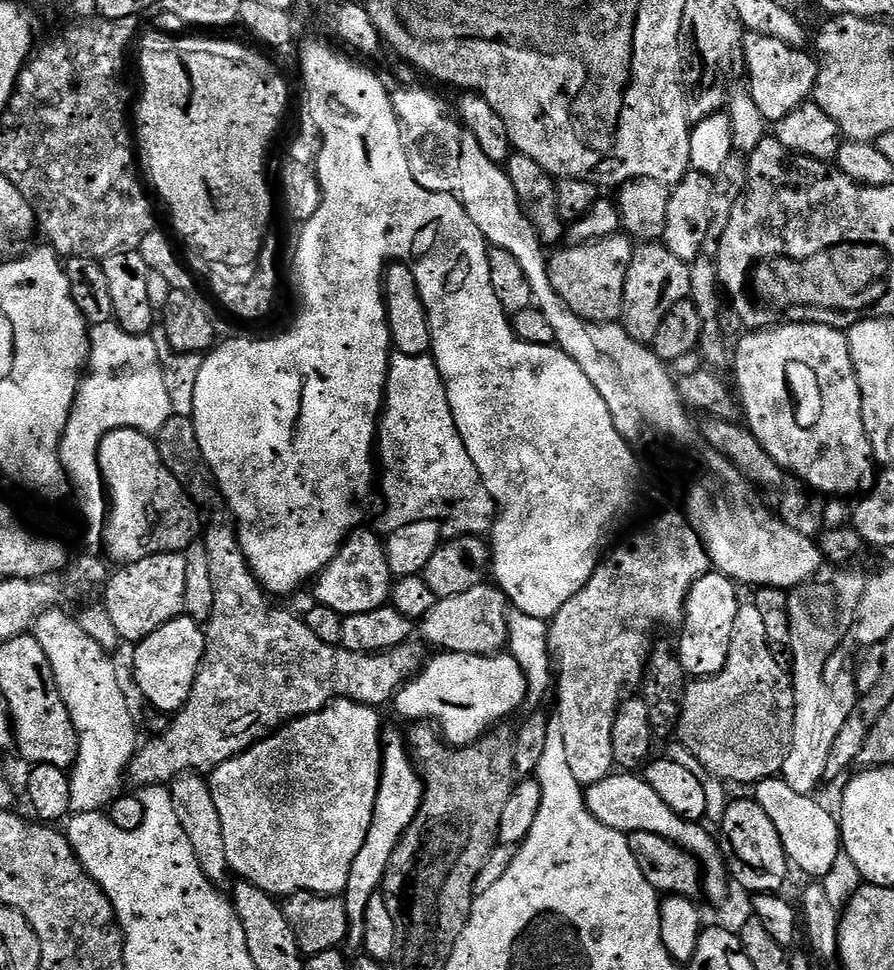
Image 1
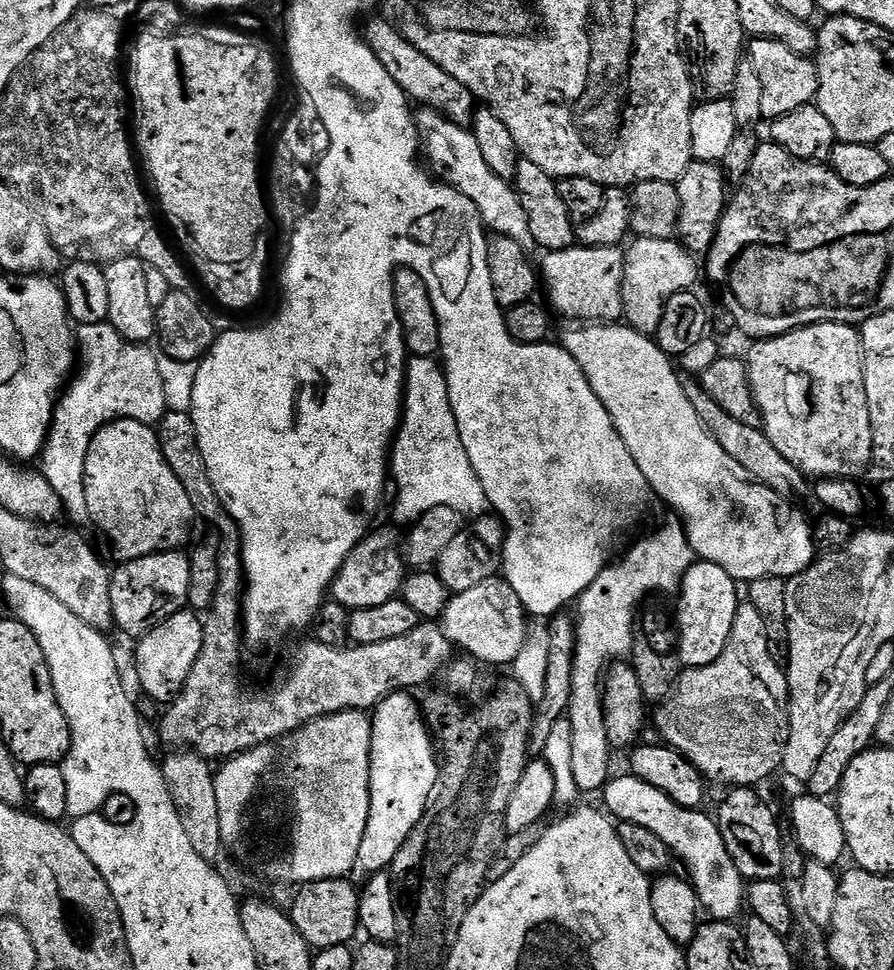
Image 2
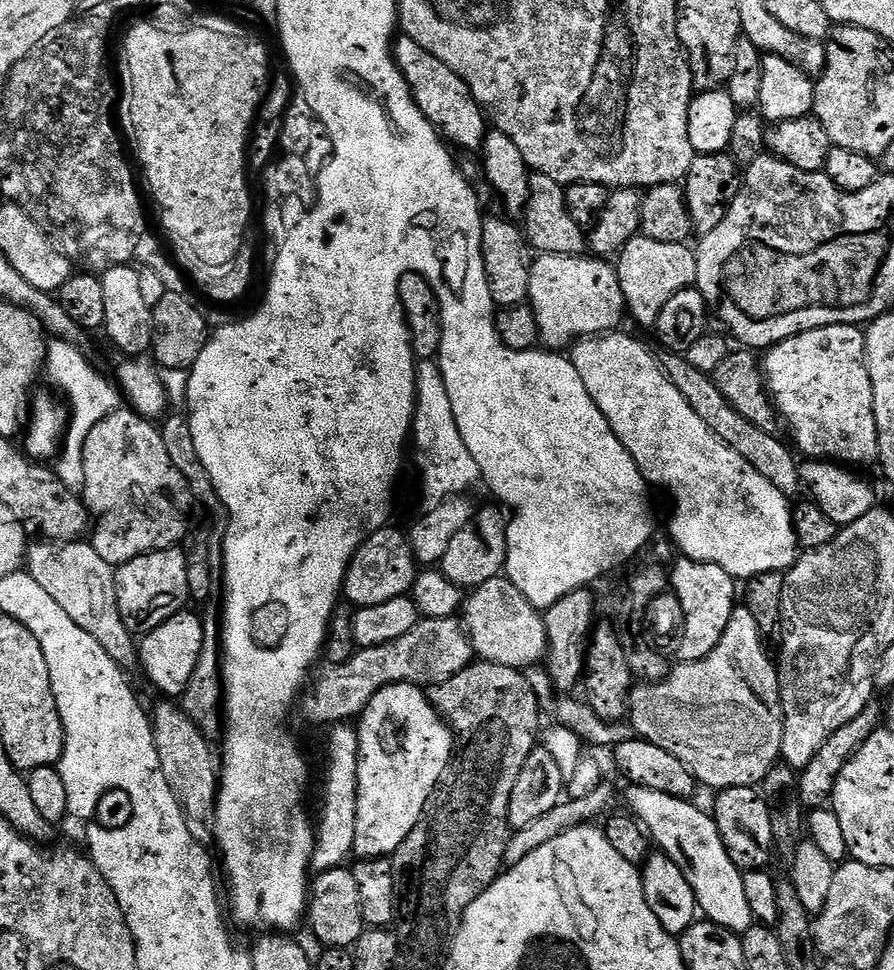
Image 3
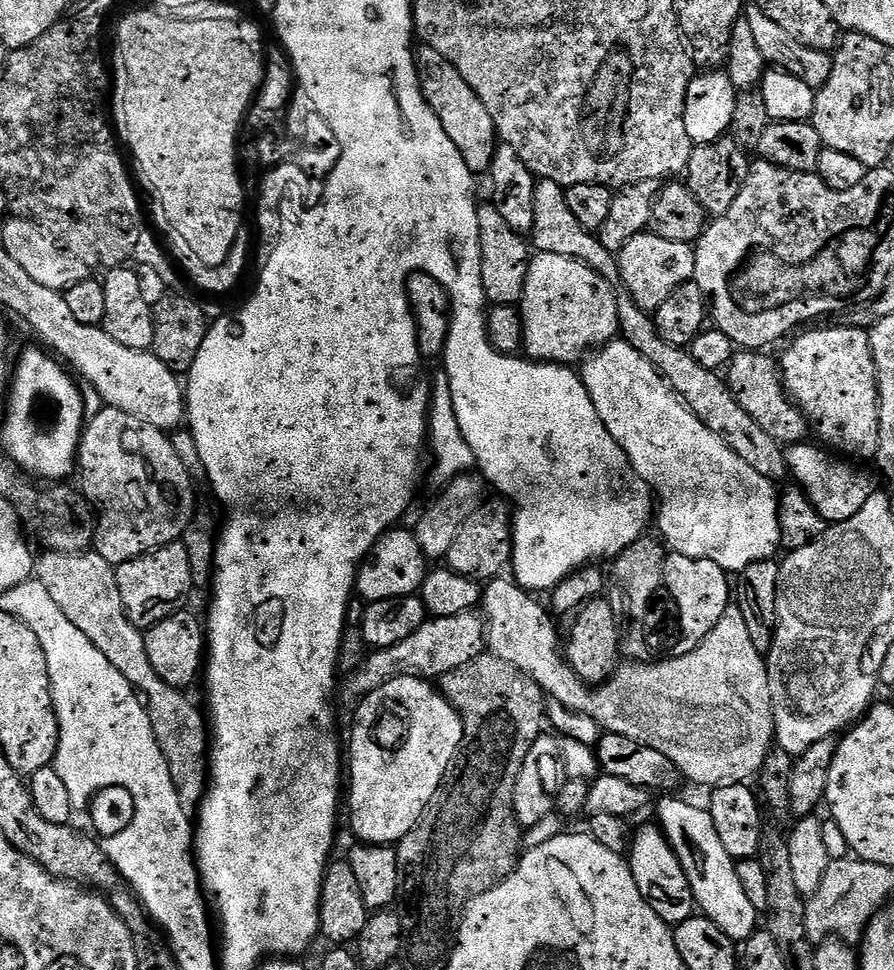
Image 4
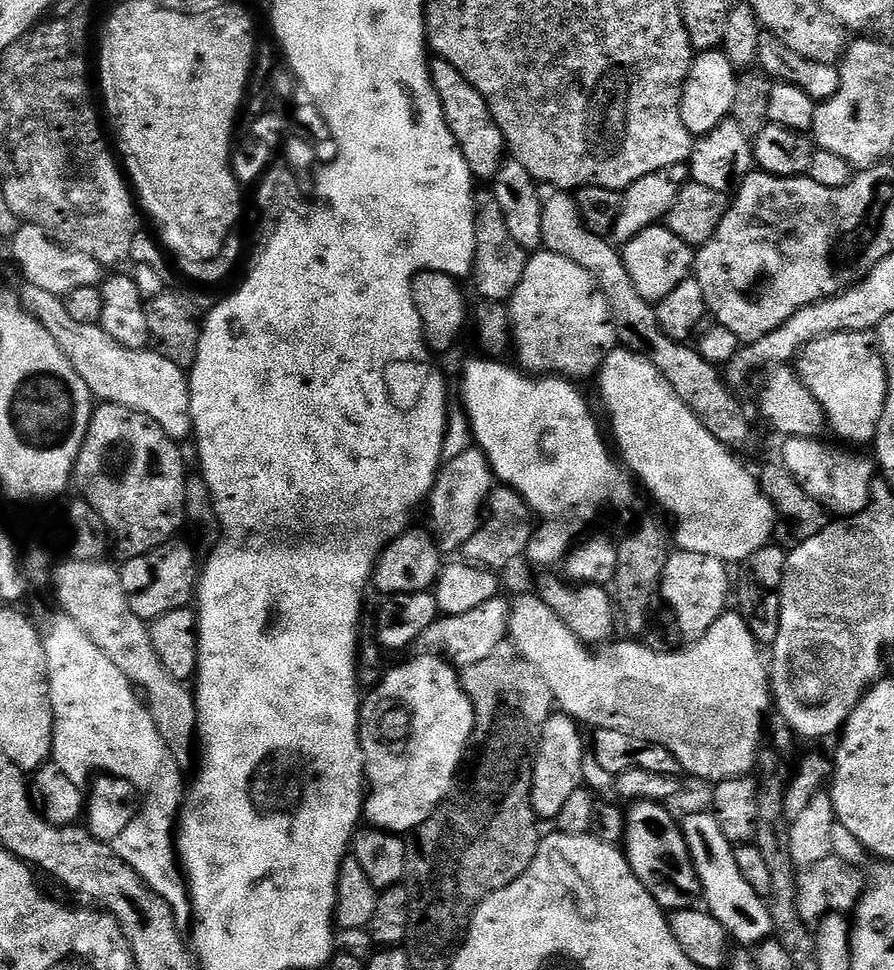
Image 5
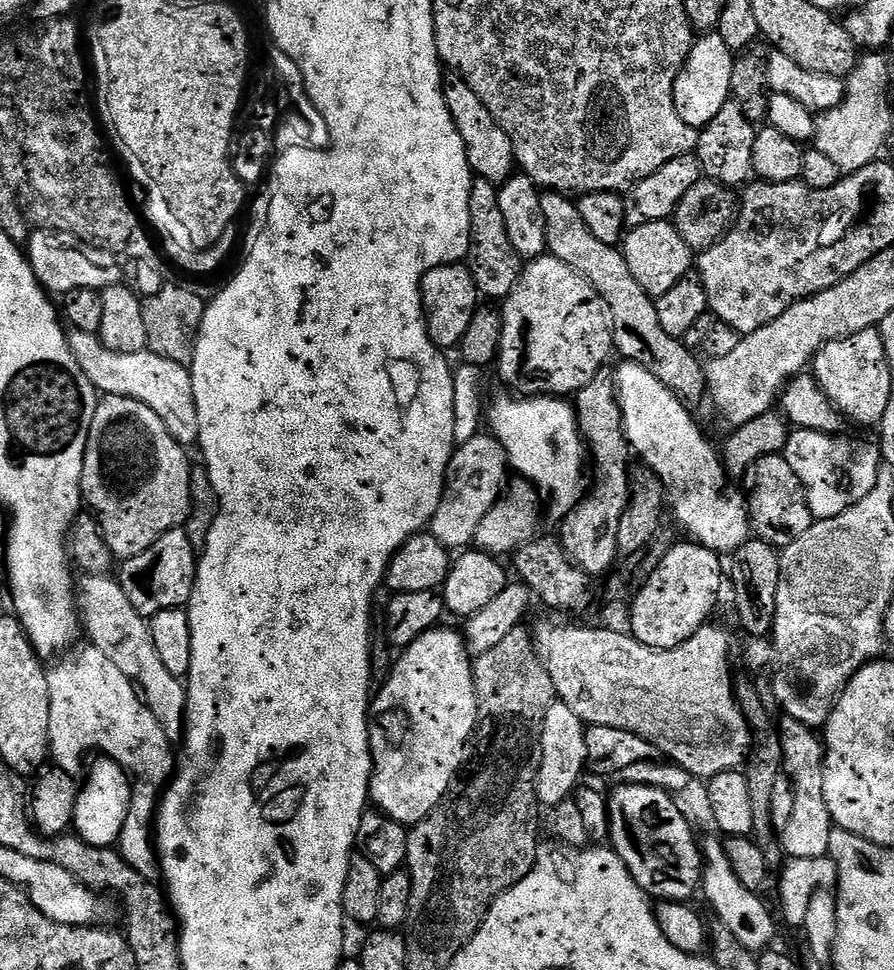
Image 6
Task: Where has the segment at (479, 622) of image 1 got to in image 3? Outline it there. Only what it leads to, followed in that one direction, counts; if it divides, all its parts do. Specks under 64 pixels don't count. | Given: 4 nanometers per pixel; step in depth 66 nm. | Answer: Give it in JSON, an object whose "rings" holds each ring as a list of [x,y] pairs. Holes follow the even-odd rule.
{"rings":[[[503,575],[490,578],[467,597],[462,608],[462,624],[480,660],[527,670],[545,659],[548,639],[543,615]]]}

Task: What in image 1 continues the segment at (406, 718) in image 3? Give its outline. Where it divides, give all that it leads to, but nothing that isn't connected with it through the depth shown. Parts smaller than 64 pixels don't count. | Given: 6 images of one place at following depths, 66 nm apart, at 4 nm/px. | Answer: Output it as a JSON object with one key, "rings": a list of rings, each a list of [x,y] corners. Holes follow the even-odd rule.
{"rings":[[[385,731],[382,736],[380,785],[374,806],[374,818],[370,822],[370,834],[366,834],[366,842],[362,842],[362,850],[358,850],[358,858],[354,858],[354,866],[350,866],[350,878],[342,893],[348,915],[347,947],[359,949],[363,945],[366,906],[370,906],[370,898],[374,898],[381,891],[384,875],[390,866],[390,858],[414,822],[423,801],[424,782],[410,755],[405,733]]]}

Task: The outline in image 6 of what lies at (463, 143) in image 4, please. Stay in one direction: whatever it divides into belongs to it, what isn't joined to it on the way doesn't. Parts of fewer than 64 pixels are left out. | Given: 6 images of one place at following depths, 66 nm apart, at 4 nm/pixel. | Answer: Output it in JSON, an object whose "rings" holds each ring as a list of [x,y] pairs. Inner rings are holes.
{"rings":[[[449,79],[444,85],[444,97],[448,103],[448,109],[452,112],[454,122],[462,134],[462,142],[466,146],[466,158],[470,162],[473,173],[479,179],[489,180],[494,185],[505,184],[518,168],[516,151],[506,130],[498,126],[494,114],[490,114],[490,110],[482,106],[482,98],[478,98],[478,94],[470,90],[465,80]]]}

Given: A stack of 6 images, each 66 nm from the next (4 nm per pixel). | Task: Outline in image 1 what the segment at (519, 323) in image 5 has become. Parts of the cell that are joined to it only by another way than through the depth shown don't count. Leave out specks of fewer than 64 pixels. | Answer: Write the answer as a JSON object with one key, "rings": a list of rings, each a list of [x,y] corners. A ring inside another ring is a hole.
{"rings":[[[617,234],[609,240],[597,240],[595,244],[564,246],[556,251],[551,253],[548,273],[562,302],[566,302],[566,306],[570,306],[570,310],[584,320],[592,320],[596,324],[619,321],[622,317],[626,272],[630,270],[634,251],[633,241],[627,235]]]}

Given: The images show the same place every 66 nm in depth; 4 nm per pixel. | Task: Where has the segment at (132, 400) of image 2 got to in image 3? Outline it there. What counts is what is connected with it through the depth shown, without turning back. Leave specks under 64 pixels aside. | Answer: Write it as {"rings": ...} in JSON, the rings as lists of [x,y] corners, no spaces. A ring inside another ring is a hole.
{"rings":[[[56,338],[48,344],[46,372],[52,375],[57,384],[59,395],[66,401],[68,409],[68,429],[64,435],[64,443],[54,460],[56,479],[71,491],[83,493],[86,474],[84,473],[84,451],[86,438],[90,438],[90,430],[102,422],[110,414],[121,411],[122,393],[115,383],[112,384],[72,345],[68,338]]]}

